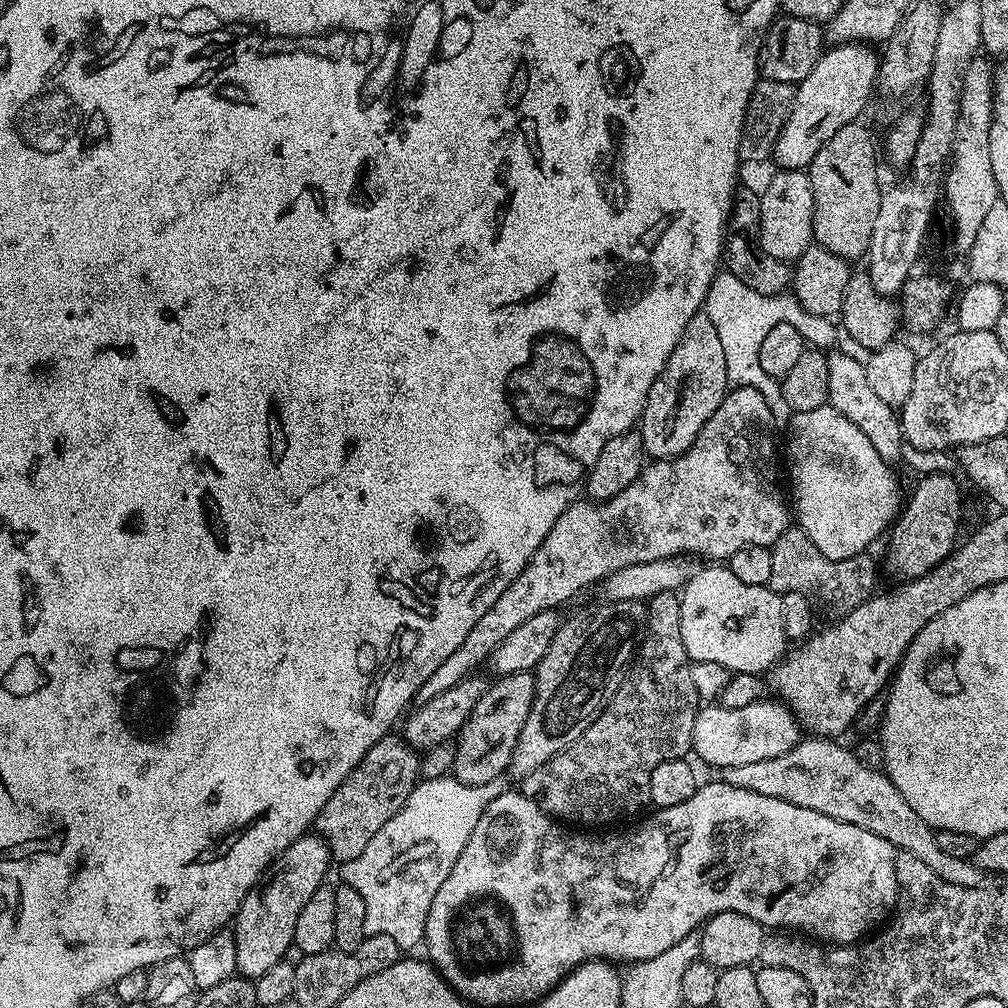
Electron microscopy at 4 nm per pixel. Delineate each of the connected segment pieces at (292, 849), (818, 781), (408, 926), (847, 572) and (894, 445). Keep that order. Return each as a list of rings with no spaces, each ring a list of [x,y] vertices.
[[[316,834],[299,836],[284,853],[276,857],[271,868],[246,894],[242,906],[234,917],[234,931],[238,946],[239,975],[256,981],[274,962],[284,958],[286,946],[292,944],[294,925],[298,923],[298,914],[302,906],[310,899],[310,894],[325,883],[324,875],[328,872],[330,857],[328,847]]]
[[[804,738],[793,746],[786,754],[778,758],[766,758],[762,762],[746,762],[746,766],[730,766],[723,769],[722,780],[725,784],[733,784],[746,790],[754,790],[754,794],[766,794],[766,798],[782,798],[782,802],[794,802],[794,806],[806,806],[810,810],[818,810],[818,814],[826,814],[826,818],[834,818],[838,822],[850,822],[850,826],[862,826],[862,830],[870,830],[870,834],[878,834],[878,838],[886,838],[899,851],[914,854],[921,862],[926,862],[938,878],[946,882],[954,882],[954,886],[978,888],[985,883],[985,873],[976,867],[972,860],[953,858],[951,854],[938,850],[938,842],[934,829],[914,810],[910,810],[906,798],[898,794],[894,782],[879,767],[860,760],[848,748],[832,738]]]
[[[449,774],[434,778],[433,780],[421,779],[415,790],[406,798],[402,810],[366,842],[366,850],[358,854],[358,858],[343,861],[343,883],[354,886],[362,899],[366,901],[366,930],[369,936],[374,934],[390,934],[394,942],[402,950],[421,947],[424,944],[424,931],[426,918],[430,914],[430,902],[434,902],[434,894],[438,894],[442,882],[446,882],[446,874],[454,870],[454,862],[466,850],[466,842],[470,842],[470,834],[474,834],[474,826],[478,826],[478,818],[490,806],[494,798],[503,792],[509,791],[509,777],[507,775],[494,778],[490,782],[482,782],[482,786],[470,786]]]
[[[790,526],[782,533],[776,543],[771,545],[774,567],[770,573],[768,587],[781,594],[797,592],[806,594],[817,613],[829,616],[829,621],[835,622],[848,616],[850,610],[858,610],[862,602],[871,600],[876,588],[876,564],[871,555],[855,556],[854,558],[826,558],[814,542],[799,527]]]
[[[835,352],[828,356],[828,403],[834,410],[850,418],[850,422],[854,422],[854,426],[858,426],[858,430],[862,430],[862,434],[870,438],[880,457],[889,462],[896,462],[900,456],[900,447],[905,447],[906,444],[904,433],[900,431],[897,409],[882,402],[877,391],[870,386],[863,359],[855,360],[844,352]]]

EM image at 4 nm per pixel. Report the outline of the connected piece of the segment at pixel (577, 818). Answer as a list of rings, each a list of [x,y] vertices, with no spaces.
[[[663,592],[647,601],[646,607],[648,633],[643,637],[630,665],[630,671],[620,683],[614,698],[610,698],[600,717],[575,742],[563,748],[557,756],[550,758],[542,766],[538,766],[538,770],[523,777],[524,796],[534,801],[548,816],[569,825],[612,826],[615,825],[612,824],[615,820],[634,815],[643,804],[649,803],[652,771],[662,766],[662,762],[683,760],[692,752],[694,722],[700,713],[702,701],[698,690],[694,690],[693,661],[682,642],[680,597],[674,592]]]

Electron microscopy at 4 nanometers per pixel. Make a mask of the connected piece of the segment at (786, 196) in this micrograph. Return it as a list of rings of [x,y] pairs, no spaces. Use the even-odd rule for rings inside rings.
[[[799,168],[776,170],[768,180],[768,185],[760,192],[760,241],[765,250],[774,258],[785,262],[800,259],[800,253],[814,242],[812,223],[814,222],[814,190],[810,186],[807,171]]]

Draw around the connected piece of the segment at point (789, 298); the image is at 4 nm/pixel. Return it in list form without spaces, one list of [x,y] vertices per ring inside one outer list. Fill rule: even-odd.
[[[727,270],[717,271],[716,278],[708,291],[706,311],[718,330],[722,350],[726,353],[726,374],[729,385],[758,390],[766,398],[766,402],[773,406],[783,405],[784,395],[780,389],[780,380],[766,374],[766,370],[762,370],[758,362],[758,350],[762,346],[762,338],[766,338],[766,333],[774,330],[774,326],[779,324],[789,324],[794,326],[794,330],[798,330],[798,334],[802,334],[804,341],[811,347],[821,350],[831,349],[833,347],[831,344],[836,340],[837,325],[829,317],[810,314],[791,294],[778,296],[760,294],[758,290],[746,286],[742,278]]]

